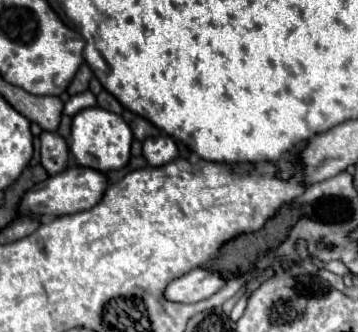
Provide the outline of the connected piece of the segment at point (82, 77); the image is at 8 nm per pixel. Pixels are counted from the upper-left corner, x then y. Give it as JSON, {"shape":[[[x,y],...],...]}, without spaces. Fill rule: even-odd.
{"shape":[[[83,63],[83,65],[81,65],[81,69],[79,69],[79,73],[75,75],[75,79],[71,81],[71,85],[69,85],[67,93],[69,93],[69,95],[77,95],[77,93],[83,93],[83,91],[87,91],[91,77],[93,77],[93,71],[91,71],[91,67],[89,67],[87,63]]]}

